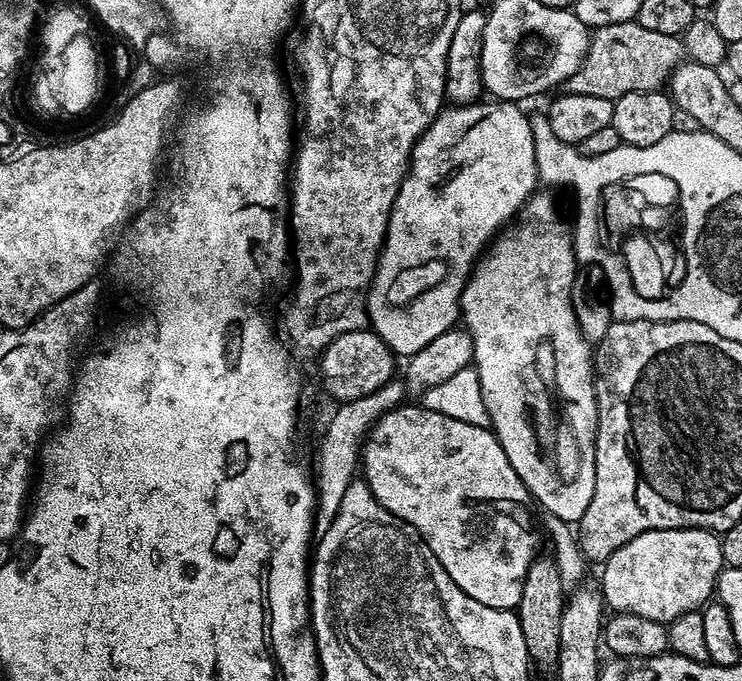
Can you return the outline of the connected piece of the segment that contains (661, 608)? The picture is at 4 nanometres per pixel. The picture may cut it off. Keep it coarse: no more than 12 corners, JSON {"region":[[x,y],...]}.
{"region":[[706,528],[650,530],[603,561],[613,613],[665,626],[713,599]]}

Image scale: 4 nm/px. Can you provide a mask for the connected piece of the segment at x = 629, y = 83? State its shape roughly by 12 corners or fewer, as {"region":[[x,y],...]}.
{"region":[[635,20],[591,33],[566,92],[659,92],[681,37]]}

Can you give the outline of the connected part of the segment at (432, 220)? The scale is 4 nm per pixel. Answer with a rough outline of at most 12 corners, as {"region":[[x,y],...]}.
{"region":[[516,102],[418,138],[368,291],[407,358],[537,191]]}

